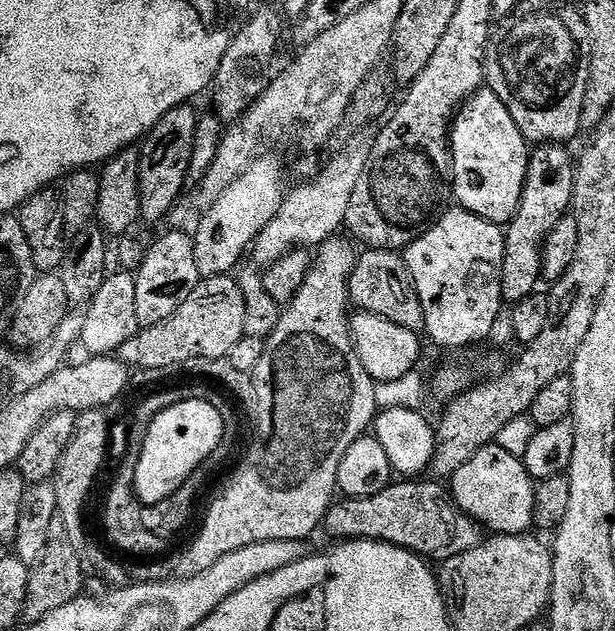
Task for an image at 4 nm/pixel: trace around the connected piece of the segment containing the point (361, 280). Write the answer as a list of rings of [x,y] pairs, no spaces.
[[[366,249],[358,257],[348,277],[347,298],[357,305],[358,311],[375,316],[383,316],[408,330],[424,331],[422,308],[417,300],[417,292],[409,281],[409,272],[400,253],[391,250]]]

